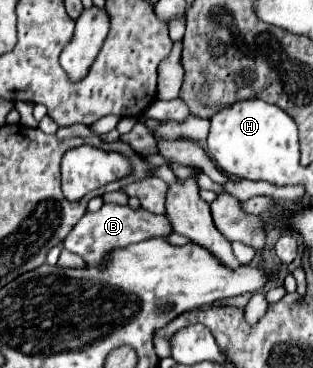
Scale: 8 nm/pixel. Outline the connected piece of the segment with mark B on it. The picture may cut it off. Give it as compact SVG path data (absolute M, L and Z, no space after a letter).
M103 205L99 211L83 215L83 219L65 237L63 247L71 253L81 255L87 265L101 265L105 255L115 247L127 247L151 237L167 237L171 235L171 231L171 223L165 215L153 215L145 209L131 209L127 205Z

